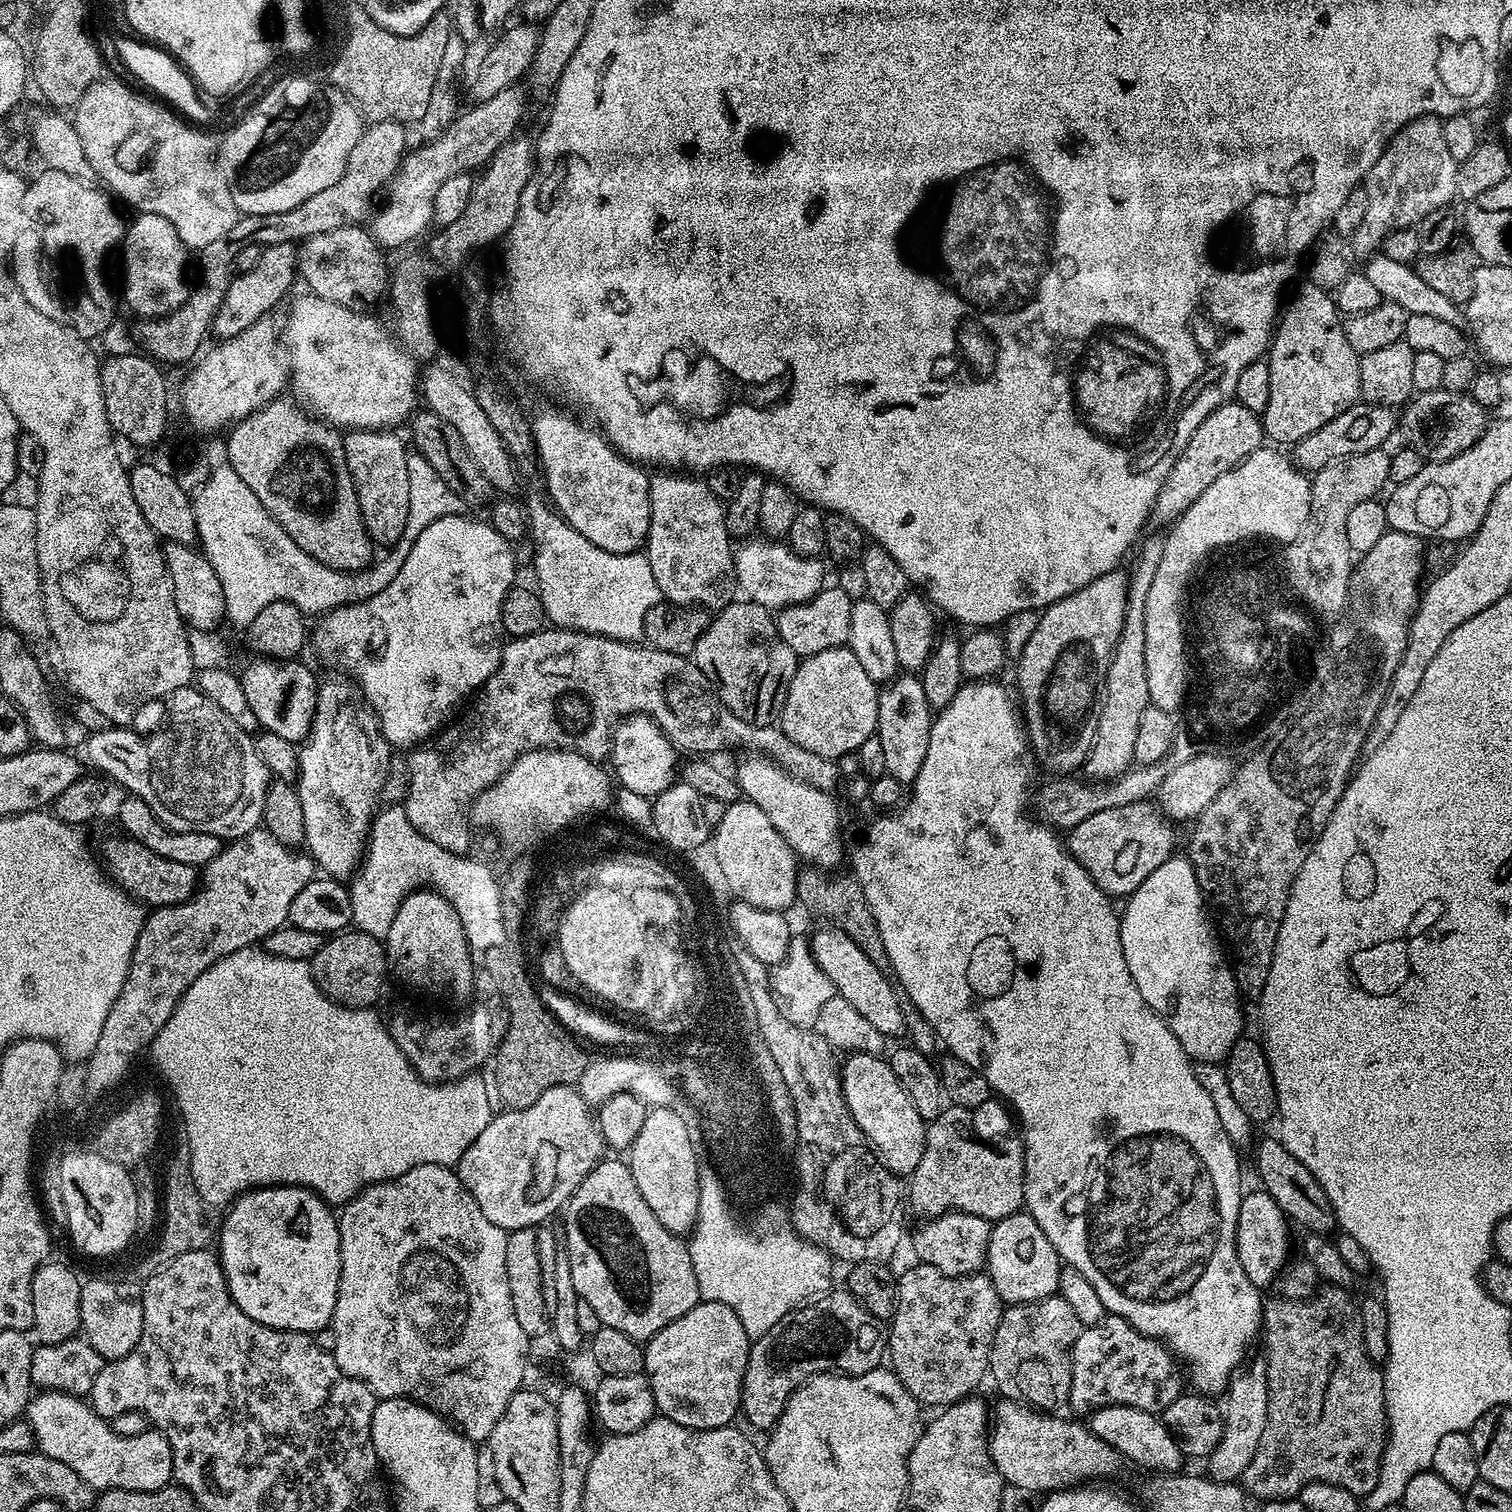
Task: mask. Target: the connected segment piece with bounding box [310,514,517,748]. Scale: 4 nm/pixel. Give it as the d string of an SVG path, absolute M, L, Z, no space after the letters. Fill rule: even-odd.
M457 514L454 516L447 516L446 518L440 518L438 522L432 522L430 526L426 526L426 530L422 530L422 534L418 534L415 543L408 548L408 557L405 558L404 561L400 564L400 569L396 572L396 577L393 578L392 581L387 581L384 584L384 589L382 590L382 594L378 594L374 598L370 598L369 600L363 600L360 604L347 604L344 608L335 608L333 612L327 613L319 621L320 625L315 625L314 631L311 633L310 640L314 645L316 643L316 648L320 652L325 652L326 655L332 656L336 652L336 656L340 659L340 664L345 668L347 675L351 677L353 681L358 685L361 692L364 694L365 700L368 701L373 712L376 713L377 716L380 717L380 729L384 731L384 736L389 742L389 745L397 746L396 744L401 744L402 747L408 748L411 744L420 744L423 742L427 736L432 736L436 731L439 730L440 727L443 726L444 723L447 722L448 719L451 718L452 715L456 712L456 707L459 706L460 703L463 702L464 699L467 698L468 695L471 697L473 694L479 693L480 689L484 687L484 684L490 677L496 673L500 666L500 659L504 654L504 645L506 643L506 633L503 626L503 614L502 608L504 606L504 600L508 597L509 592L512 591L514 585L517 583L516 580L516 556L512 553L513 545L506 538L502 538L502 534L498 534L498 530L493 528L491 523L485 522L484 524L480 520L471 520L470 517L464 516L465 514Z

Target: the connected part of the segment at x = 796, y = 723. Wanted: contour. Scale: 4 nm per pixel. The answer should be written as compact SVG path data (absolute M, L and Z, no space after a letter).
M851 647L831 648L799 661L796 677L788 691L778 724L794 742L822 758L839 761L840 756L859 753L866 741L877 735L880 723L880 692L876 681L866 674Z

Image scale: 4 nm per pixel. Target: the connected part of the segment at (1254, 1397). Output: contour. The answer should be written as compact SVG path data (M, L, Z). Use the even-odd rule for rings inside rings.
M1267 1359L1252 1360L1233 1372L1231 1378L1228 1379L1228 1387L1226 1389L1226 1397L1228 1401L1222 1404L1222 1415L1224 1417L1224 1429L1222 1430L1222 1438L1218 1442L1218 1446L1211 1454L1206 1457L1206 1475L1209 1480L1217 1480L1220 1484L1231 1484L1239 1481L1244 1475L1246 1466L1250 1466L1250 1458L1254 1458L1254 1450L1258 1450L1258 1441L1262 1439L1262 1429L1266 1427L1266 1410L1268 1409L1268 1379L1266 1378L1266 1370L1268 1369Z

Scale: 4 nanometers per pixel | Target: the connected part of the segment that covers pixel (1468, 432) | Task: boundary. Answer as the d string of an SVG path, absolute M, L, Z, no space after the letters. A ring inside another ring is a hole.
M1439 388L1429 392L1416 392L1402 412L1402 424L1416 435L1415 443L1424 446L1429 440L1436 444L1439 457L1450 459L1478 442L1490 421L1489 413L1470 394Z

